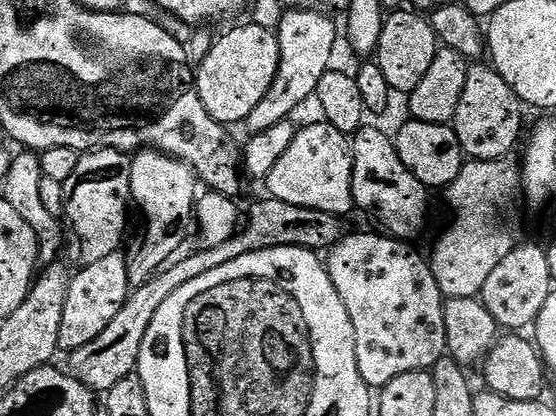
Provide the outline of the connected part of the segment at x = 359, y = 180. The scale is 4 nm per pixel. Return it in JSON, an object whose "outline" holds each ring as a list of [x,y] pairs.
{"outline":[[[369,125],[361,126],[352,139],[352,177],[350,181],[354,206],[360,212],[371,211],[378,219],[386,222],[385,230],[395,239],[403,241],[413,240],[413,235],[418,235],[422,231],[422,226],[426,223],[426,195],[428,189],[417,177],[410,172],[400,161],[396,153],[391,136],[385,135],[382,131],[377,131]]]}

